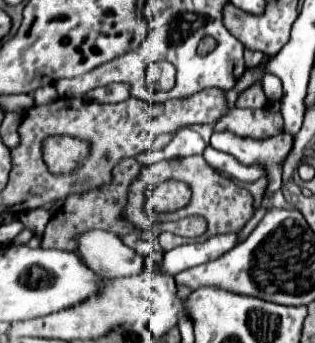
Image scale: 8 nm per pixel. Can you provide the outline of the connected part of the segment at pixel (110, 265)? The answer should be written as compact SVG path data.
M106 230L78 234L76 244L82 262L98 276L134 276L144 270L144 258L130 250L116 234Z

